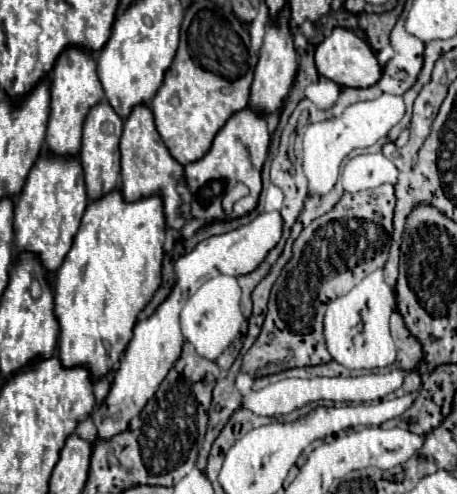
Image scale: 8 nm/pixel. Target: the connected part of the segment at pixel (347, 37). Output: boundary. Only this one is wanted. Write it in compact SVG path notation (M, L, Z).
M334 27L332 33L316 47L316 69L340 87L372 87L382 77L382 67L370 45L344 27Z

